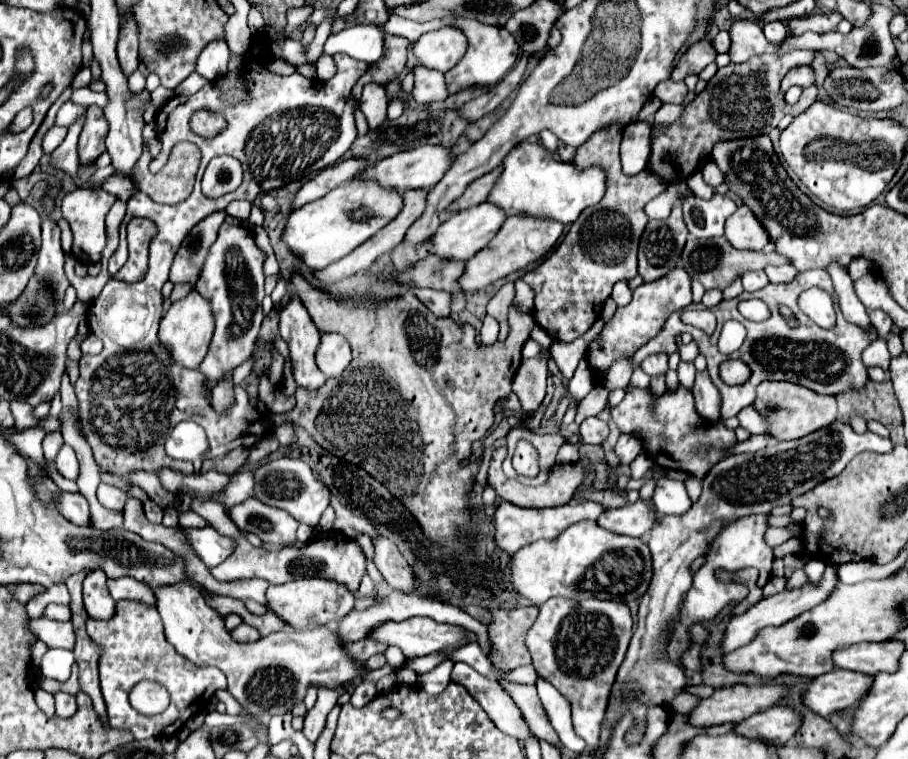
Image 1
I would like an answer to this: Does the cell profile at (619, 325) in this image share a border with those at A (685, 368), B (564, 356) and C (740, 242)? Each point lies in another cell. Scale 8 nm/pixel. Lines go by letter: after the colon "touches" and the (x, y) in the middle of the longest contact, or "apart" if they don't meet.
A: apart
B: touches (594, 340)
C: apart

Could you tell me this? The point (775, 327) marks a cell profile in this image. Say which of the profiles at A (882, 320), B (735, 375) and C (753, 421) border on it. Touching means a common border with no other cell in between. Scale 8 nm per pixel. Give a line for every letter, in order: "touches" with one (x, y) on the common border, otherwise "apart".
A: touches (876, 330)
B: touches (734, 359)
C: touches (743, 409)

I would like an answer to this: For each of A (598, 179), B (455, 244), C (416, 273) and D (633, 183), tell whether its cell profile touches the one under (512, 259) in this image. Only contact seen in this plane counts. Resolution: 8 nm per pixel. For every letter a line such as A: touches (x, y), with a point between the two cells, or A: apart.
A: touches (539, 217)
B: touches (489, 241)
C: touches (461, 276)
D: touches (549, 251)

